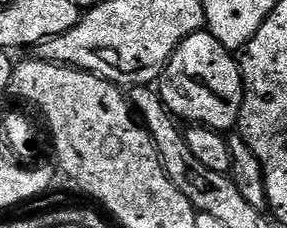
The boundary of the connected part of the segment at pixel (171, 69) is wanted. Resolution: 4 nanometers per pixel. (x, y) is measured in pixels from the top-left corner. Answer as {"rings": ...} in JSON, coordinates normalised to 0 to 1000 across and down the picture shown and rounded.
{"rings":[[[725,132],[686,136],[652,162],[589,254],[554,351],[554,412],[603,509],[648,544],[732,557],[742,575],[798,583],[822,561],[847,461],[854,377],[836,272]]]}

